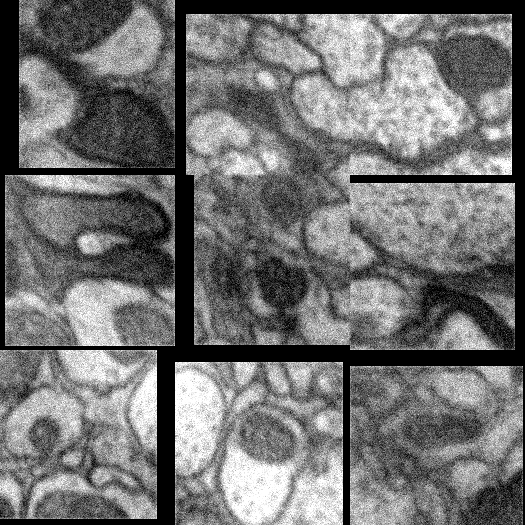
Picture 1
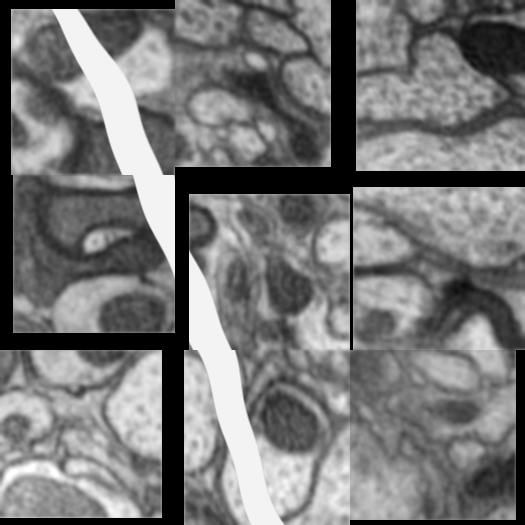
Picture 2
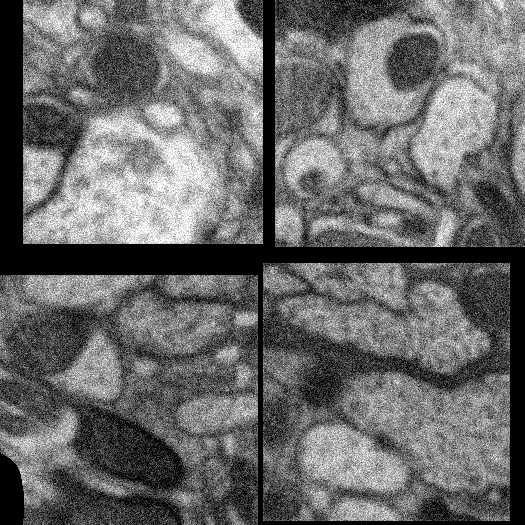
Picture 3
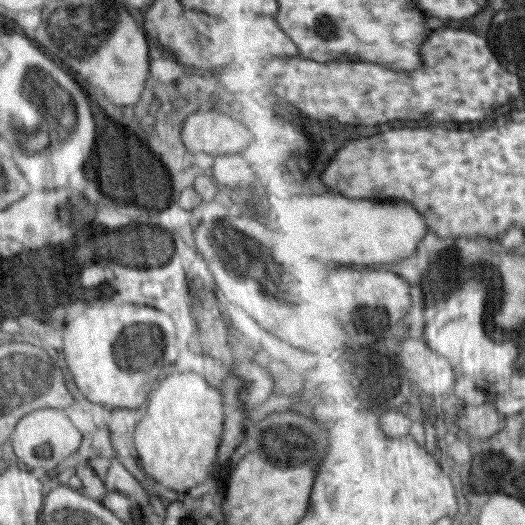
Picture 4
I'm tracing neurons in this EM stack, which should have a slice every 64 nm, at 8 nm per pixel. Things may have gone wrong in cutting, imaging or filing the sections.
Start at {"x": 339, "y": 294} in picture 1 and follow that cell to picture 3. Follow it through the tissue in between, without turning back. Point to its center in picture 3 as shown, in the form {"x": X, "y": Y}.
{"x": 95, "y": 18}

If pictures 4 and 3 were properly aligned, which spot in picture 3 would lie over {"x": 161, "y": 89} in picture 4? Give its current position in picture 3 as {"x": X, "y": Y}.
{"x": 144, "y": 385}

